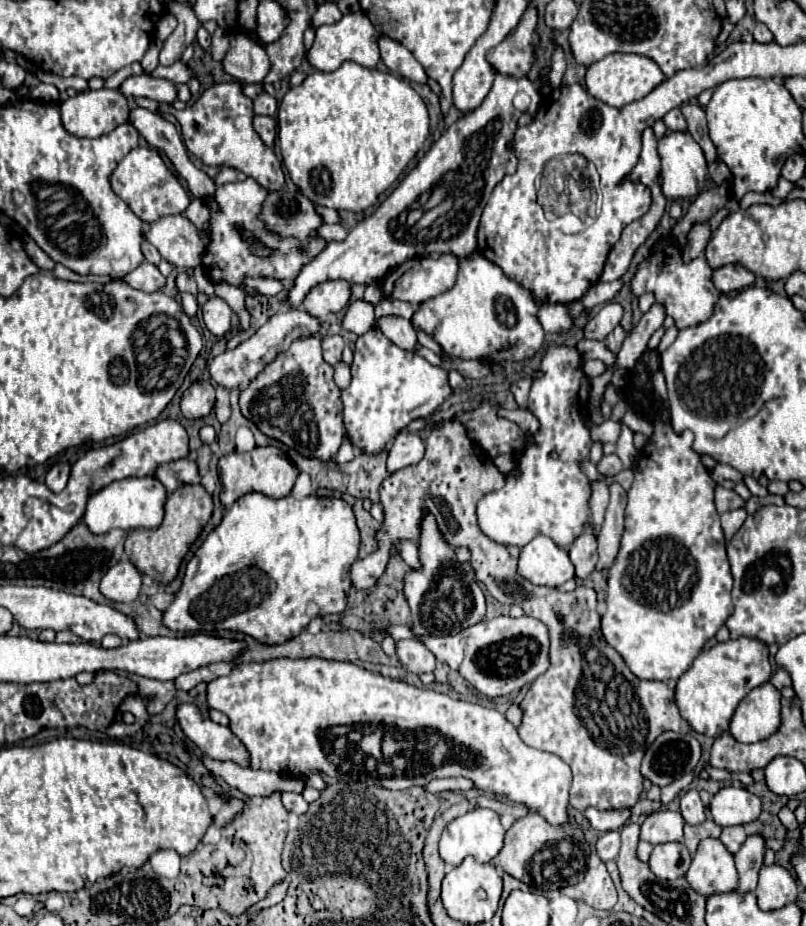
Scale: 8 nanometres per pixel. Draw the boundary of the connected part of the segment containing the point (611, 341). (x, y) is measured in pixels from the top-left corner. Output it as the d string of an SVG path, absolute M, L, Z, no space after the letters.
M618 325L618 327L616 327L616 329L614 329L606 339L604 339L604 345L606 345L612 353L618 353L626 337L628 337L628 331L626 331L624 327L620 327L620 325Z

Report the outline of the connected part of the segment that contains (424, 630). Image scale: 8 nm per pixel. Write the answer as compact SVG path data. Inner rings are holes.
M432 513L422 515L422 533L418 537L420 569L406 571L404 596L412 612L410 625L390 627L390 637L400 639L420 639L426 635L454 635L462 629L476 625L486 615L486 599L478 583L474 581L472 565L456 561L456 549L446 545L442 533L438 533L438 523Z

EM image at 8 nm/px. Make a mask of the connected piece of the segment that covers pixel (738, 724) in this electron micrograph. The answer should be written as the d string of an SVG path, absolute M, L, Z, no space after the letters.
M768 681L752 689L738 705L730 733L736 741L756 743L770 737L780 725L780 691Z

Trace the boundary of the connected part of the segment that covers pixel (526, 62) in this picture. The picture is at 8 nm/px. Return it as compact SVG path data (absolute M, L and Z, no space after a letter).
M528 9L520 19L516 33L488 51L488 61L498 73L510 77L524 77L528 73L534 61L534 43L538 41L536 19L536 9Z

